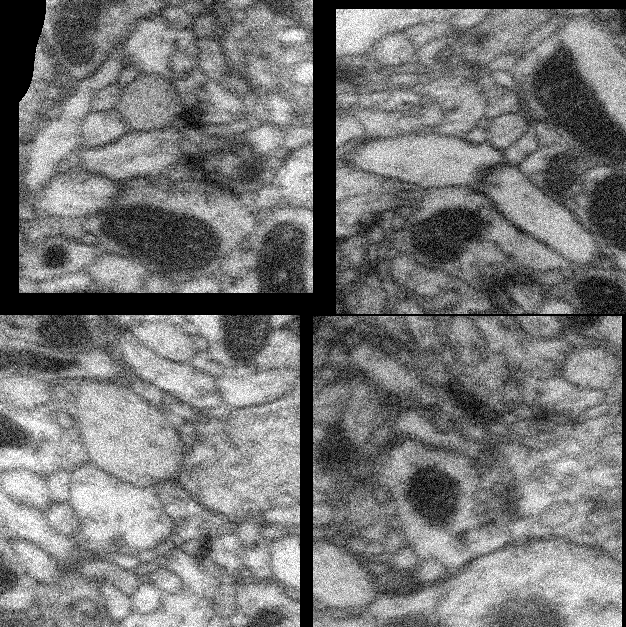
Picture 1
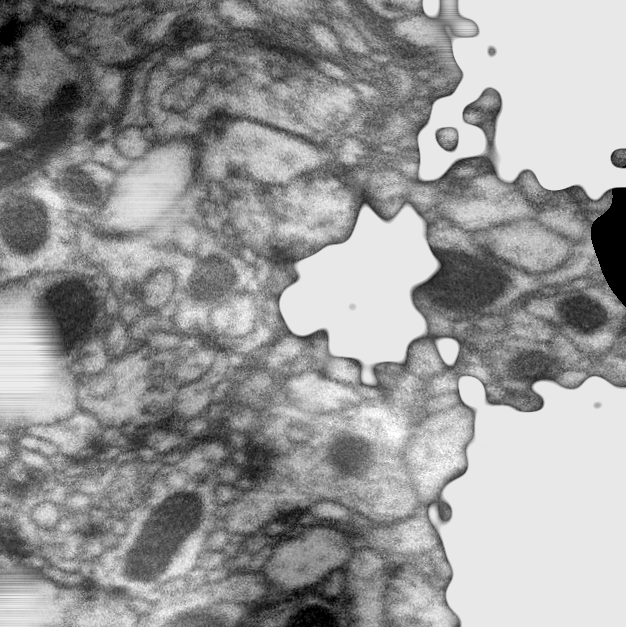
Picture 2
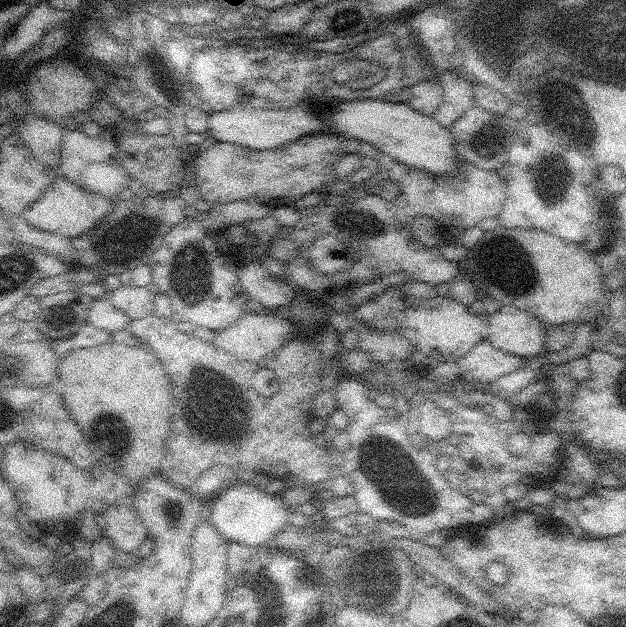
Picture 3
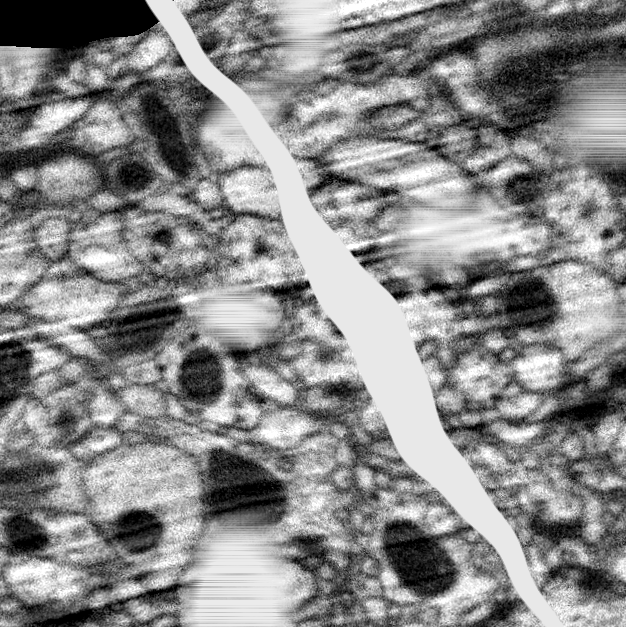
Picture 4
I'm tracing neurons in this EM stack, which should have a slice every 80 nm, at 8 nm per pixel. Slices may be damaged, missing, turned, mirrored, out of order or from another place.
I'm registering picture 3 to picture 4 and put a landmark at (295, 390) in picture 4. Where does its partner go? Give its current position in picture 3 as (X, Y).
(287, 290)

